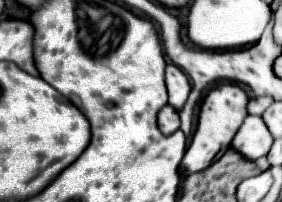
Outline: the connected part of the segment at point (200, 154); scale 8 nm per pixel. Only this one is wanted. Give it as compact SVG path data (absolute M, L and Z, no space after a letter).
M221 84L215 86L213 90L209 90L209 94L205 96L203 104L201 104L201 112L199 112L199 122L197 122L197 130L193 134L191 146L187 148L183 162L179 166L179 172L183 176L195 174L195 172L203 172L203 168L211 166L217 158L217 154L225 148L229 148L231 140L235 138L237 130L241 128L243 120L247 118L247 104L249 104L249 96L247 92L237 86L237 84Z

